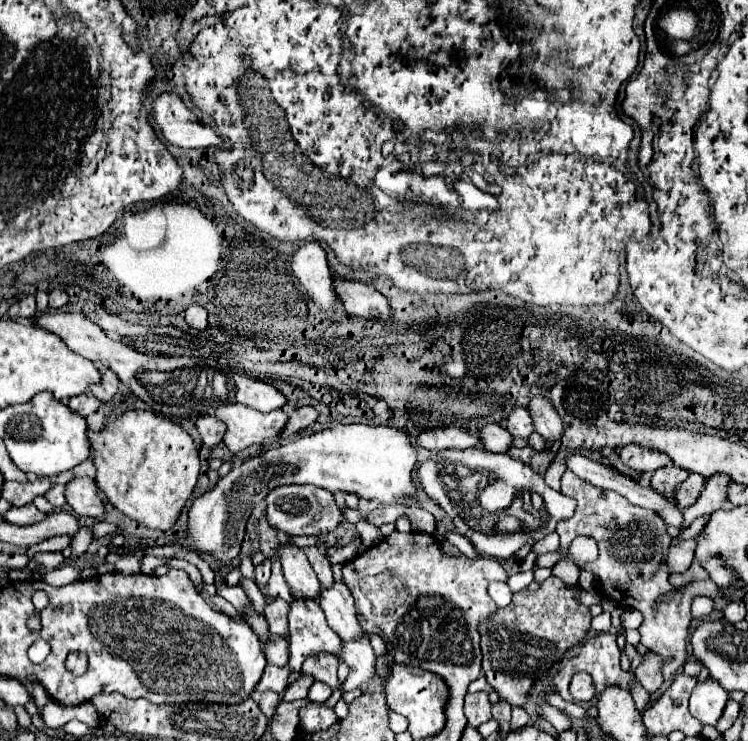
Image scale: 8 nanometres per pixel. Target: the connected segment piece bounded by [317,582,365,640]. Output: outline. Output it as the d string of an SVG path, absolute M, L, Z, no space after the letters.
M335 582L331 588L323 588L317 602L325 612L329 626L341 636L341 640L351 640L351 636L365 636L357 622L353 596L343 582Z

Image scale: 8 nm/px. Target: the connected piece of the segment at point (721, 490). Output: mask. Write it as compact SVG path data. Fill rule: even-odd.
M711 474L707 478L705 488L699 494L699 500L691 508L687 508L683 512L685 522L683 522L683 528L679 528L680 532L689 528L691 522L697 516L701 516L701 514L713 514L713 512L717 512L719 508L725 506L725 500L727 500L727 480L731 480L731 478L727 478L723 474Z

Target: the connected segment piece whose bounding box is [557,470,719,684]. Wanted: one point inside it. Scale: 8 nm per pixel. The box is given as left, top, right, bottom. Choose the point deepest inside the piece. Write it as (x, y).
(633, 542)

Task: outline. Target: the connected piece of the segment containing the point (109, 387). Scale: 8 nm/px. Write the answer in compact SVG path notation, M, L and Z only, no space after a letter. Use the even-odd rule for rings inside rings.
M97 366L97 370L101 372L101 384L91 384L89 392L101 402L111 402L111 398L119 390L119 378L111 370L105 370L103 366Z

